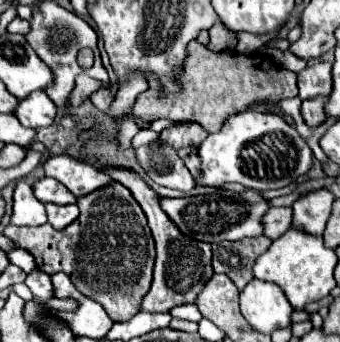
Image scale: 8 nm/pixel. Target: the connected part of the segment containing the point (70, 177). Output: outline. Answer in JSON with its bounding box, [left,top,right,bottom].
[45,155,113,197]

